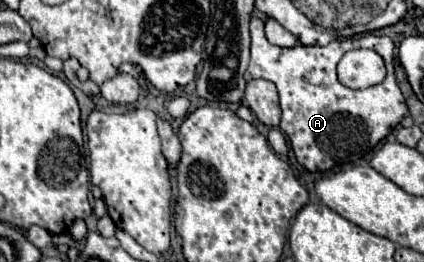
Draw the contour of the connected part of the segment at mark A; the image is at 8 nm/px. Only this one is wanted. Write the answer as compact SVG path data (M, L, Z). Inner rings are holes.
M254 17L250 23L252 33L252 59L246 69L244 79L252 81L254 77L262 77L272 81L280 93L282 121L280 131L290 139L296 161L312 171L326 173L330 169L346 169L358 165L358 159L372 155L376 145L386 139L408 113L402 91L394 79L394 43L390 37L366 33L350 39L332 41L324 47L314 45L296 45L296 47L274 47L264 37L262 19ZM350 49L374 49L382 55L388 75L386 79L368 89L348 89L336 77L336 65L340 57Z

